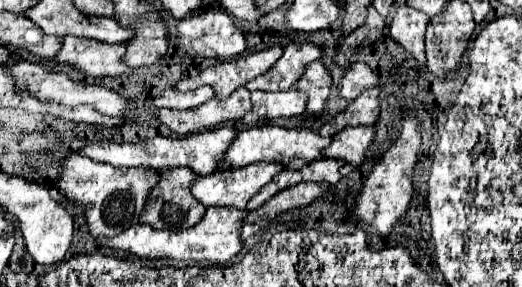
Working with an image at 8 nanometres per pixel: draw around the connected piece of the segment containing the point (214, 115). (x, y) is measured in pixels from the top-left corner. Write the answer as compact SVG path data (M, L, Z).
M238 88L230 100L208 100L206 104L190 110L168 110L160 108L158 118L160 122L174 126L176 134L190 134L204 128L214 128L224 122L236 122L240 120L248 110L252 108L250 92L246 88Z

